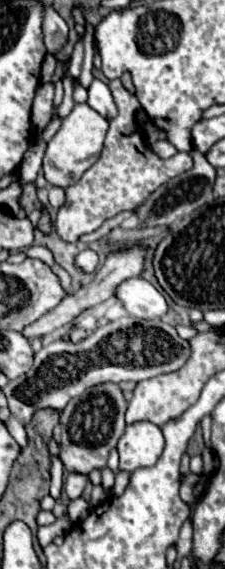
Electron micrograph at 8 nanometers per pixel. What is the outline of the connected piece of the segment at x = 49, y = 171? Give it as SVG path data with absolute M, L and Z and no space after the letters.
M77 103L73 111L63 119L59 131L47 143L47 151L43 157L45 179L51 185L59 185L59 187L67 187L73 181L77 181L99 159L107 129L109 129L109 123L105 117L93 111L87 103Z

